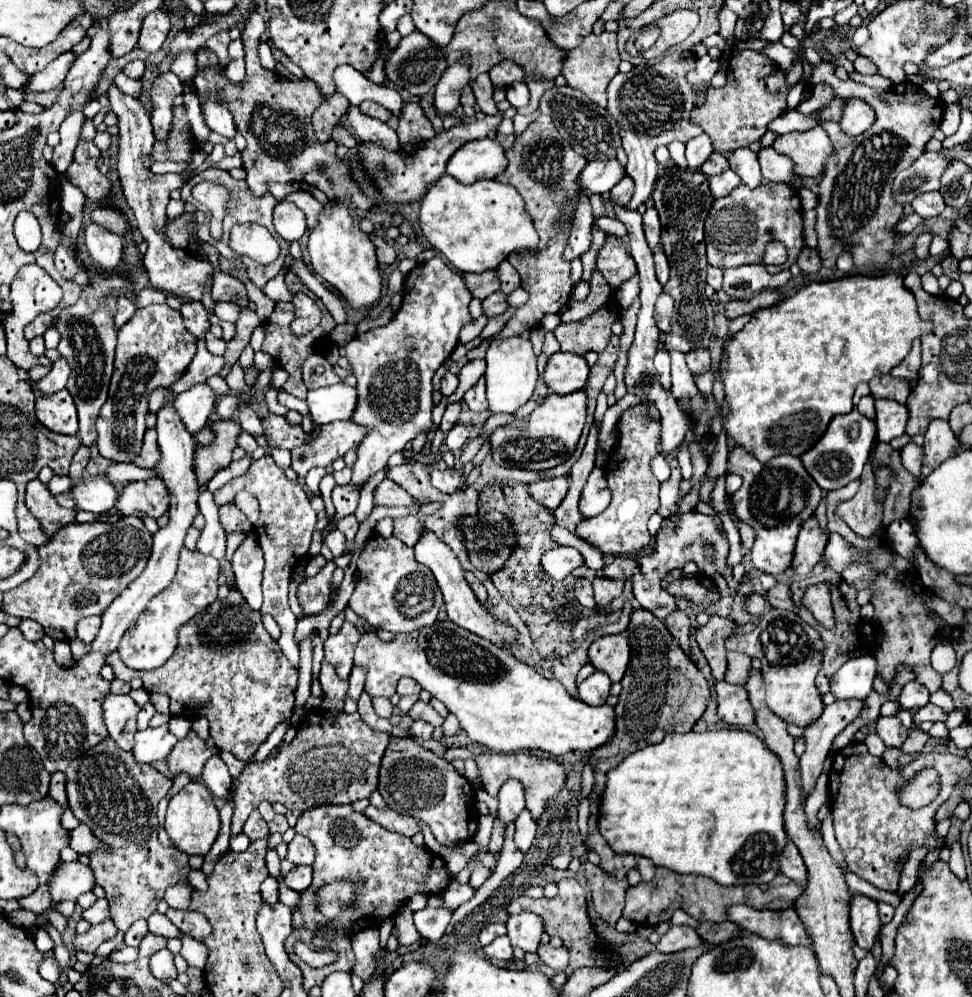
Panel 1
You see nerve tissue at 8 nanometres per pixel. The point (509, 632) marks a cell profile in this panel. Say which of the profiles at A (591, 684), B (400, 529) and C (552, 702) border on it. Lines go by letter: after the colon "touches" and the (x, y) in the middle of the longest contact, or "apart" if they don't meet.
A: apart
B: touches (419, 537)
C: touches (492, 642)

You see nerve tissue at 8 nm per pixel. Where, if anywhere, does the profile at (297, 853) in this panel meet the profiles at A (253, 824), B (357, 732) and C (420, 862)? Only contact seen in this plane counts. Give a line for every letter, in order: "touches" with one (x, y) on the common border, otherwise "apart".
A: apart
B: apart
C: touches (311, 843)

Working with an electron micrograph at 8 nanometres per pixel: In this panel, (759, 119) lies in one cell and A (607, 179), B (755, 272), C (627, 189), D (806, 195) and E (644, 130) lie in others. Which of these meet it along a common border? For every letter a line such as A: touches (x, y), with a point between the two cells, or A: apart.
A: apart
B: apart
C: apart
D: apart
E: touches (696, 107)

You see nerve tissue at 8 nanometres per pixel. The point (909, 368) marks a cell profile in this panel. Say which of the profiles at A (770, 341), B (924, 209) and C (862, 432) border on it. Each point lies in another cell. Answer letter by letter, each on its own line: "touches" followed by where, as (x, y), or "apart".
A: touches (906, 355)
B: apart
C: apart

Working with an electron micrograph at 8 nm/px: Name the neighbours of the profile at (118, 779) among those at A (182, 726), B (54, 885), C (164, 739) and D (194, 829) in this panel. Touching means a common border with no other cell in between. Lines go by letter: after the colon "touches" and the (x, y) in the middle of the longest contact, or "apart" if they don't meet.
A: apart
B: touches (93, 874)
C: touches (137, 761)
D: touches (181, 850)

